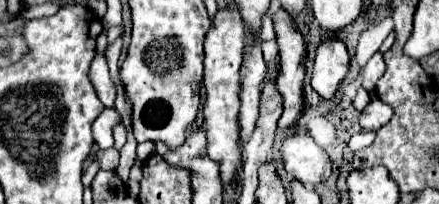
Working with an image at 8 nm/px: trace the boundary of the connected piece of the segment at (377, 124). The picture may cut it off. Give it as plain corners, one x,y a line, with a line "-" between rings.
373,100
361,112
359,124
361,124
363,130
377,132
379,128
383,128
389,122
389,118
391,118
391,108
385,102
381,102
381,100

